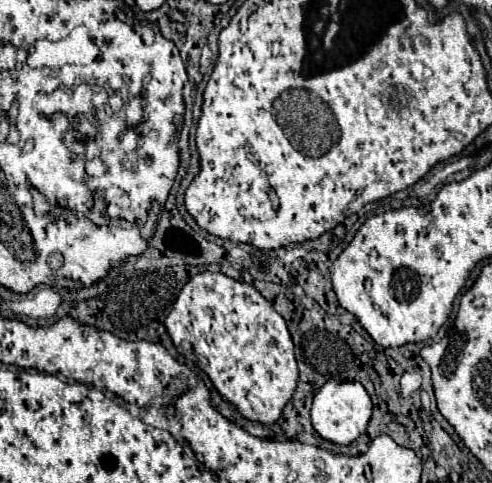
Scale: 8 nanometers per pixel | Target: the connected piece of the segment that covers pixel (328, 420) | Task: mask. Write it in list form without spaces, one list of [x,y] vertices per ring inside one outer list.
[[[328,381],[314,395],[312,425],[324,439],[328,439],[336,445],[348,445],[354,439],[358,439],[366,431],[366,427],[370,423],[370,415],[372,415],[370,395],[358,381],[352,381],[352,383],[350,381],[344,381],[344,383]]]

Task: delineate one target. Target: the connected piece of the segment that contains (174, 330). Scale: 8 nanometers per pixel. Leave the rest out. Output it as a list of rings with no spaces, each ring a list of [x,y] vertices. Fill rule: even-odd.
[[[196,273],[182,287],[164,325],[174,347],[208,375],[222,399],[230,401],[242,417],[262,425],[274,425],[282,417],[282,411],[298,385],[298,363],[284,317],[276,313],[272,303],[266,301],[256,287],[234,281],[224,273]]]

